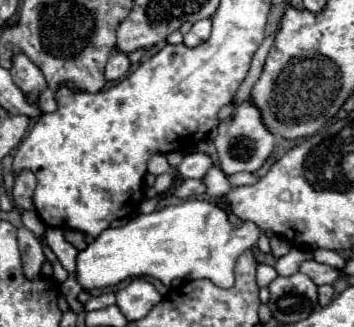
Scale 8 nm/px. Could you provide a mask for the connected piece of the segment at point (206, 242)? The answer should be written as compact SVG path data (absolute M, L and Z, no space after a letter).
M187 199L179 205L163 207L161 211L153 211L149 215L139 215L137 219L115 227L105 229L85 251L77 255L77 279L83 289L103 289L113 287L119 281L133 277L133 275L149 275L159 279L163 285L171 287L171 281L175 279L209 279L219 287L233 287L233 267L237 257L253 249L257 245L257 239L261 235L261 229L255 223L243 221L241 225L233 227L229 223L227 211L217 207L213 201L199 201L199 199Z

